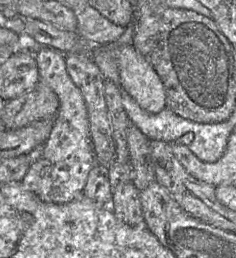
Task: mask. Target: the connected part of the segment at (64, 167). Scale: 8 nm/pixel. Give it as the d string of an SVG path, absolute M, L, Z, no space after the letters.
M41 46L37 48L36 61L39 82L55 92L59 108L50 135L43 143L42 155L31 165L22 179L22 184L44 202L65 204L82 196L87 177L95 165L87 109L81 91L67 72L64 54L53 48Z

